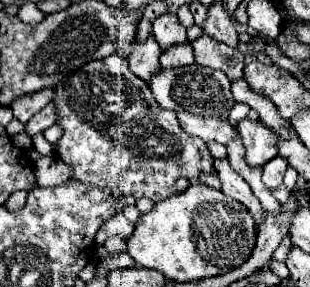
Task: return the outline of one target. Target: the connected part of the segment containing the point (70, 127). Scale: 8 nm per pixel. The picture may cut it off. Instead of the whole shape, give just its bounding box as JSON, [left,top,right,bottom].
[55,54,215,202]

